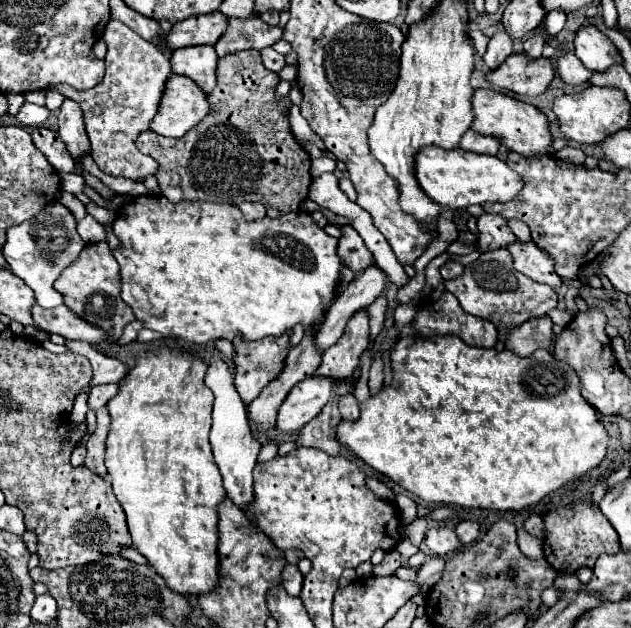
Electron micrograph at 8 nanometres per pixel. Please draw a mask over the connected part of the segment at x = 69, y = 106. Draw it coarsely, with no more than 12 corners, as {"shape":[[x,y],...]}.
{"shape":[[65,99],[59,109],[59,137],[83,171],[91,153],[81,107]]}

